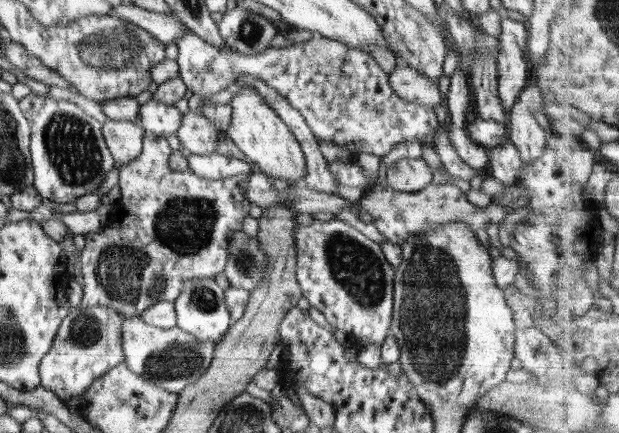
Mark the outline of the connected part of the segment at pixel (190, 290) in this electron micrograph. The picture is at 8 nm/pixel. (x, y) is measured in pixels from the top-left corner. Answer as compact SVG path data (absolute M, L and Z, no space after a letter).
M195 277L184 282L184 288L173 301L177 315L177 326L193 335L198 341L212 341L214 344L223 338L233 323L225 305L225 293L216 281L206 277Z

